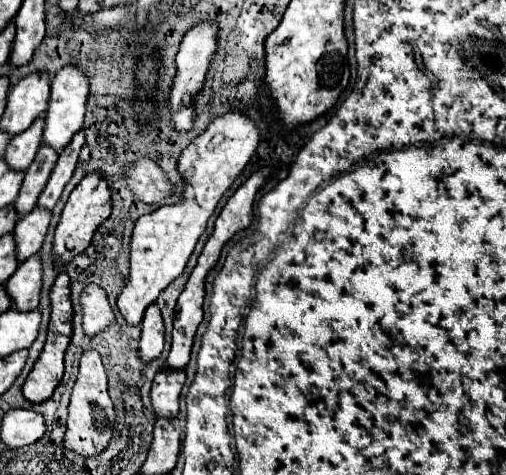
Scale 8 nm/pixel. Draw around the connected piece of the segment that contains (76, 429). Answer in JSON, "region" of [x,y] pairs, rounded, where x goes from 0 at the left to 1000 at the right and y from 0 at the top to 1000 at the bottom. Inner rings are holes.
{"region":[[[176,733],[160,745],[156,762],[156,787],[144,813],[140,851],[136,851],[136,880],[132,880],[132,909],[128,909],[128,939],[164,956],[164,960],[188,960],[200,947],[208,947],[211,931],[219,926],[219,901],[223,901],[227,867],[223,846],[211,829],[211,787],[200,766],[200,749],[192,737]]]}

